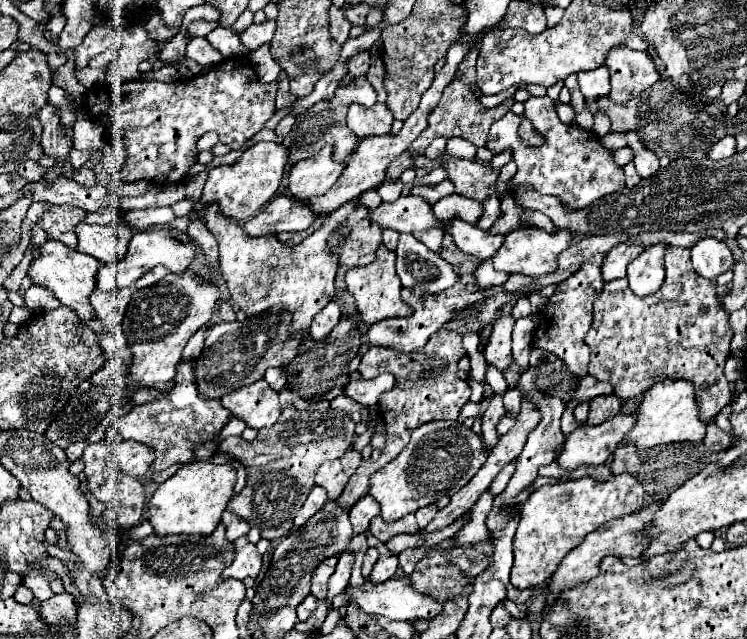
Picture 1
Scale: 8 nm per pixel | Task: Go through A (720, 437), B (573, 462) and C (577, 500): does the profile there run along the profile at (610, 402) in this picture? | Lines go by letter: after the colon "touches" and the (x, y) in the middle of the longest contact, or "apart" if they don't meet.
A: apart
B: touches (604, 421)
C: apart

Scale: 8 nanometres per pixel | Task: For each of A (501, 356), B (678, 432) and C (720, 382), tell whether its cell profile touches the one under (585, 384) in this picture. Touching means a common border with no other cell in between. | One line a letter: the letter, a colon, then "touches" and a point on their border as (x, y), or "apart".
A: apart
B: apart
C: touches (603, 380)

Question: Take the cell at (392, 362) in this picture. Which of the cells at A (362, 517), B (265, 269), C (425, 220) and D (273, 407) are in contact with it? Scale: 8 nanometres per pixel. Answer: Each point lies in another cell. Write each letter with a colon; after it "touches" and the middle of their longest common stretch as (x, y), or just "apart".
A: touches (357, 501)
B: apart
C: apart
D: apart

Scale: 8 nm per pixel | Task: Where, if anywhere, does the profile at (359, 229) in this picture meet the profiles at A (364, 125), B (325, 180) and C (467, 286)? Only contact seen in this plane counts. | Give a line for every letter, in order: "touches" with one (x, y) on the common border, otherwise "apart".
A: apart
B: apart
C: apart

